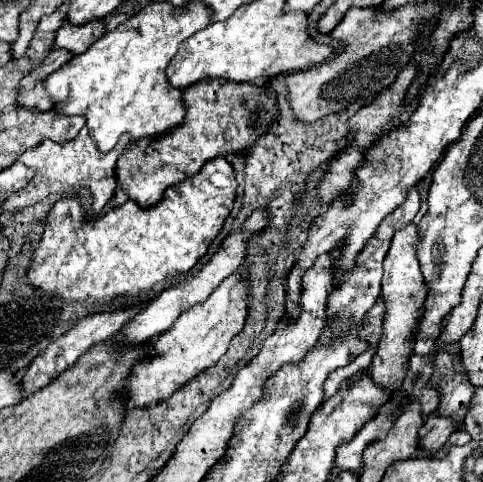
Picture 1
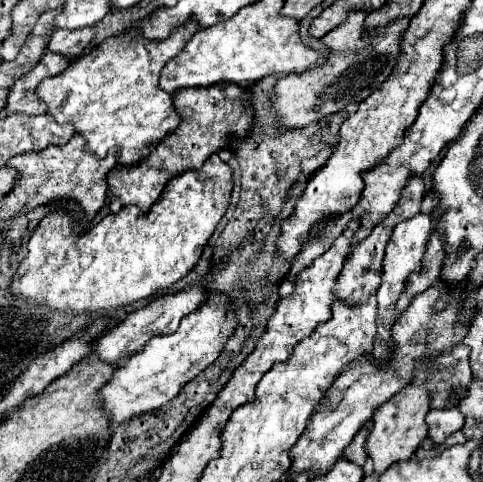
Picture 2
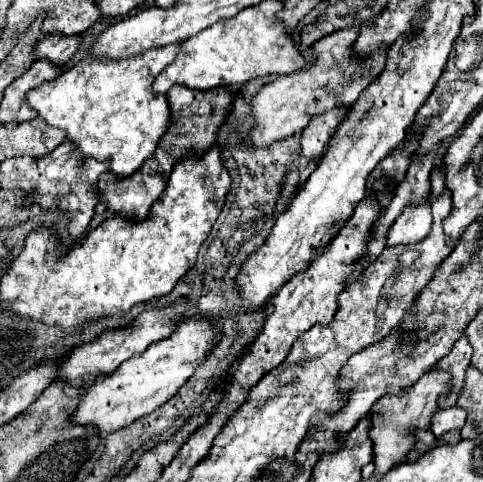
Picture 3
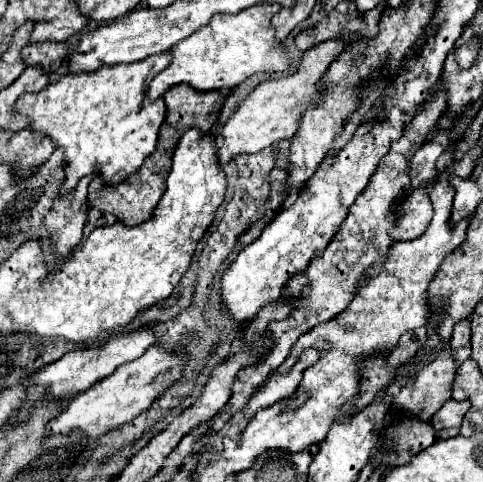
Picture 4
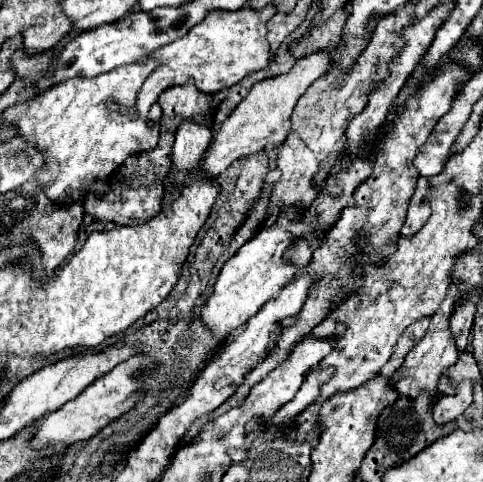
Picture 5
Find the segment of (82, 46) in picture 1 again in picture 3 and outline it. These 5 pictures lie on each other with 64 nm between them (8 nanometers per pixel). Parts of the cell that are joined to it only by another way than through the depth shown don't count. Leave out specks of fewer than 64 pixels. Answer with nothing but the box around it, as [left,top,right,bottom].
[32,34,82,66]

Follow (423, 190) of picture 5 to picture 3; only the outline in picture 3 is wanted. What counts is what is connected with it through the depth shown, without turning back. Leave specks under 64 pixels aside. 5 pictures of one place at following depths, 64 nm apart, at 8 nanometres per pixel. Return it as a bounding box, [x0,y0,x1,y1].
[388,201,432,244]

